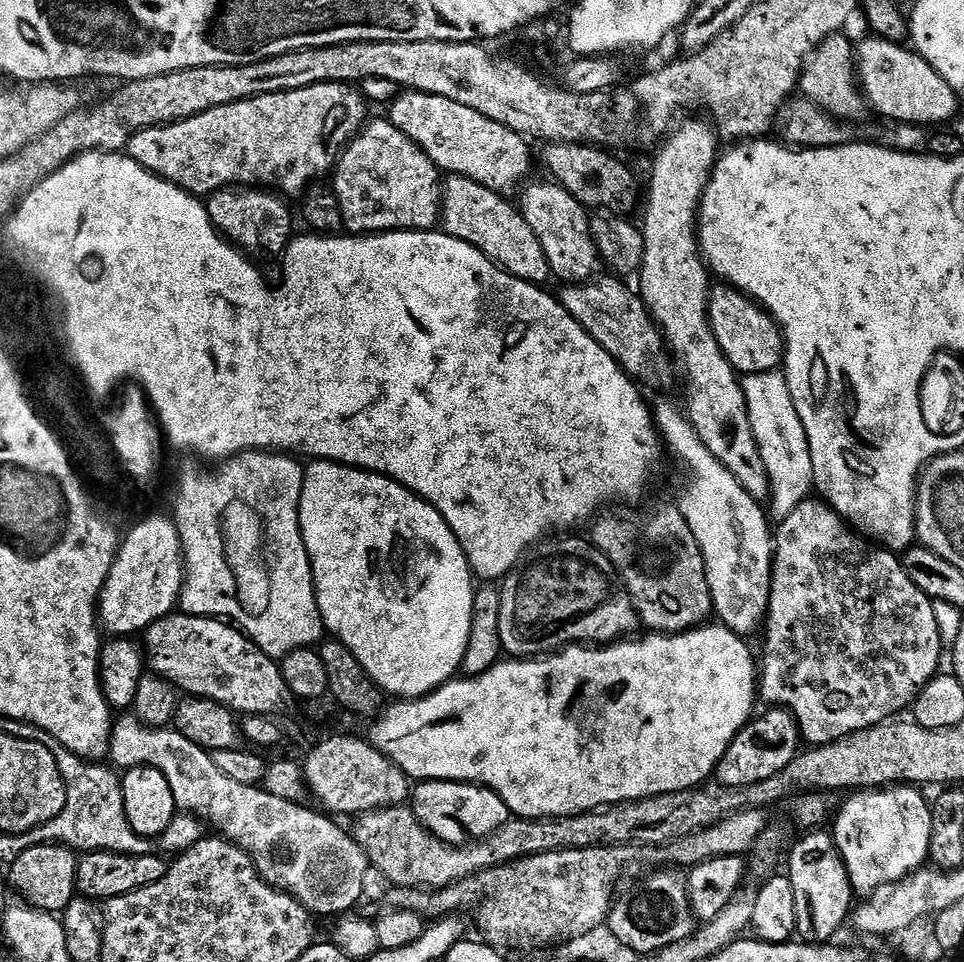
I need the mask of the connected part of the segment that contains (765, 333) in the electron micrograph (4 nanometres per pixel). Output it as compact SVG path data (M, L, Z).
M713 287L708 297L708 324L712 328L718 346L721 347L722 354L729 360L730 366L741 377L777 371L784 362L784 333L776 325L775 318L737 288L719 287Z

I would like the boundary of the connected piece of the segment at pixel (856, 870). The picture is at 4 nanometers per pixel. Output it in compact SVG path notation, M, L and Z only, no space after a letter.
M894 784L856 790L847 797L836 816L830 835L844 859L852 891L867 898L888 884L897 884L929 859L932 809L919 787Z

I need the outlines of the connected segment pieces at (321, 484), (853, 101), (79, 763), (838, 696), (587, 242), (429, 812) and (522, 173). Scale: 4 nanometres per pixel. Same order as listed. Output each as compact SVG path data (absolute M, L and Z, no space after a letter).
M316 460L304 469L304 485L300 499L300 529L312 563L316 601L320 607L320 618L324 622L325 629L349 648L350 653L354 654L354 658L361 663L362 668L381 693L389 692L392 698L416 700L420 696L429 696L434 689L441 688L461 671L463 656L466 654L468 638L471 634L471 616L477 589L472 586L474 573L468 564L464 548L436 507L397 480L390 479L389 476L366 472L362 468L349 468L346 464L334 464L331 460Z
M837 34L823 40L817 46L800 73L798 88L803 99L814 102L826 114L830 114L836 120L853 122L852 120L860 120L864 115L869 115L870 108L858 83L853 41L848 41L846 37L847 35Z
M73 756L70 762L58 762L58 770L66 782L66 806L62 814L52 820L51 827L56 828L56 833L50 836L51 843L62 844L80 854L117 852L131 856L152 853L177 856L201 840L201 821L189 814L178 814L167 831L156 838L156 842L147 836L140 836L126 818L124 784L121 777L115 776L106 765L108 764L104 762L85 760L83 756Z
M807 498L788 516L779 521L780 529L774 532L774 555L772 557L772 589L768 599L768 614L764 632L764 664L758 668L758 696L768 706L783 708L792 713L800 729L801 737L809 745L833 744L843 736L855 732L865 732L876 724L883 724L895 712L912 706L923 688L935 679L941 671L940 651L945 651L945 644L938 634L938 620L934 618L934 601L910 578L904 570L901 557L884 546L877 546L865 537L857 534L847 520L841 518L834 509L820 498Z
M529 183L519 193L519 210L526 218L530 230L538 234L538 242L542 242L542 250L546 250L546 262L550 262L550 270L557 281L564 280L560 282L565 285L591 281L597 275L598 257L596 243L591 236L589 209L576 201L558 183L549 183Z
M420 782L411 789L410 807L421 824L447 844L470 844L488 836L510 819L506 802L496 792L463 782Z
M408 90L393 102L386 116L436 163L441 173L465 176L501 194L508 194L511 188L519 189L529 179L528 171L532 168L529 141L521 133L478 114L478 110L470 110L470 106Z

